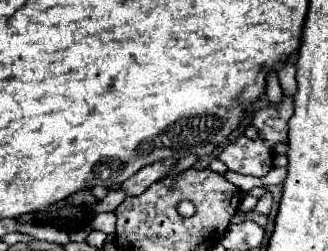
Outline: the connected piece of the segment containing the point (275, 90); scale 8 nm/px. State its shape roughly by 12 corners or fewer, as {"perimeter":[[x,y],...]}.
{"perimeter":[[273,71],[267,76],[266,94],[271,104],[279,104],[283,91]]}

